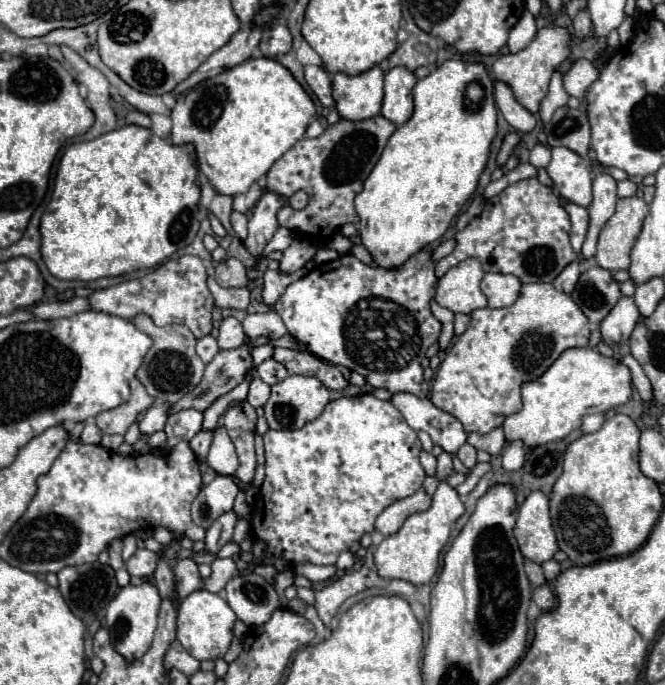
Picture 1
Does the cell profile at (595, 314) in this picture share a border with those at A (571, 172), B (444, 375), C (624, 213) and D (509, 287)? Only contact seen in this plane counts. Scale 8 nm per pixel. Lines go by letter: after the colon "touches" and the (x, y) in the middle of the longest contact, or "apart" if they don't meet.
A: apart
B: touches (581, 311)
C: touches (603, 267)
D: apart

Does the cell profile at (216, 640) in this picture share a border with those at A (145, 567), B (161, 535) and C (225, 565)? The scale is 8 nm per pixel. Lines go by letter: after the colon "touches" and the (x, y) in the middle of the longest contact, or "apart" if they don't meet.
A: apart
B: apart
C: touches (211, 592)

